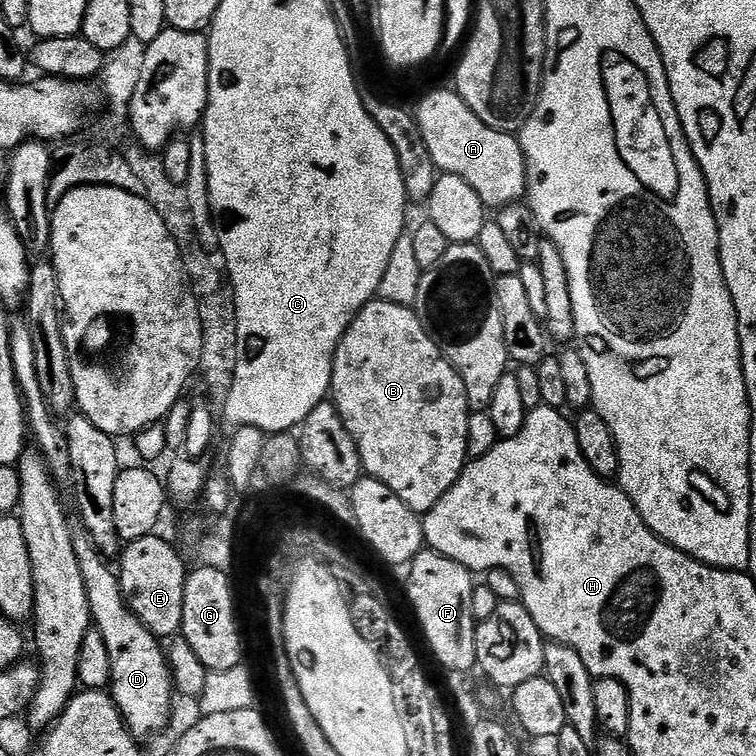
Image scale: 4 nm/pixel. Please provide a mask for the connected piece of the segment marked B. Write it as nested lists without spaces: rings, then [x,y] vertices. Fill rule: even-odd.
[[[381,298],[369,300],[336,349],[330,389],[331,395],[336,395],[336,409],[358,446],[363,471],[371,479],[381,480],[417,514],[427,514],[455,486],[470,460],[468,387],[442,351],[429,325],[425,321],[424,324],[411,307]]]

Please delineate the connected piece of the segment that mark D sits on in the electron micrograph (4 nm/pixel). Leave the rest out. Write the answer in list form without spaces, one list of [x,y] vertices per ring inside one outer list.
[[[88,534],[73,535],[72,541],[82,566],[95,629],[106,638],[112,658],[110,695],[119,705],[133,736],[152,736],[170,724],[164,716],[164,667],[170,663],[169,657],[164,656],[164,648],[160,645],[163,643],[158,637],[132,613],[120,589],[120,577],[108,565],[111,564],[109,557],[100,551],[96,541]]]

